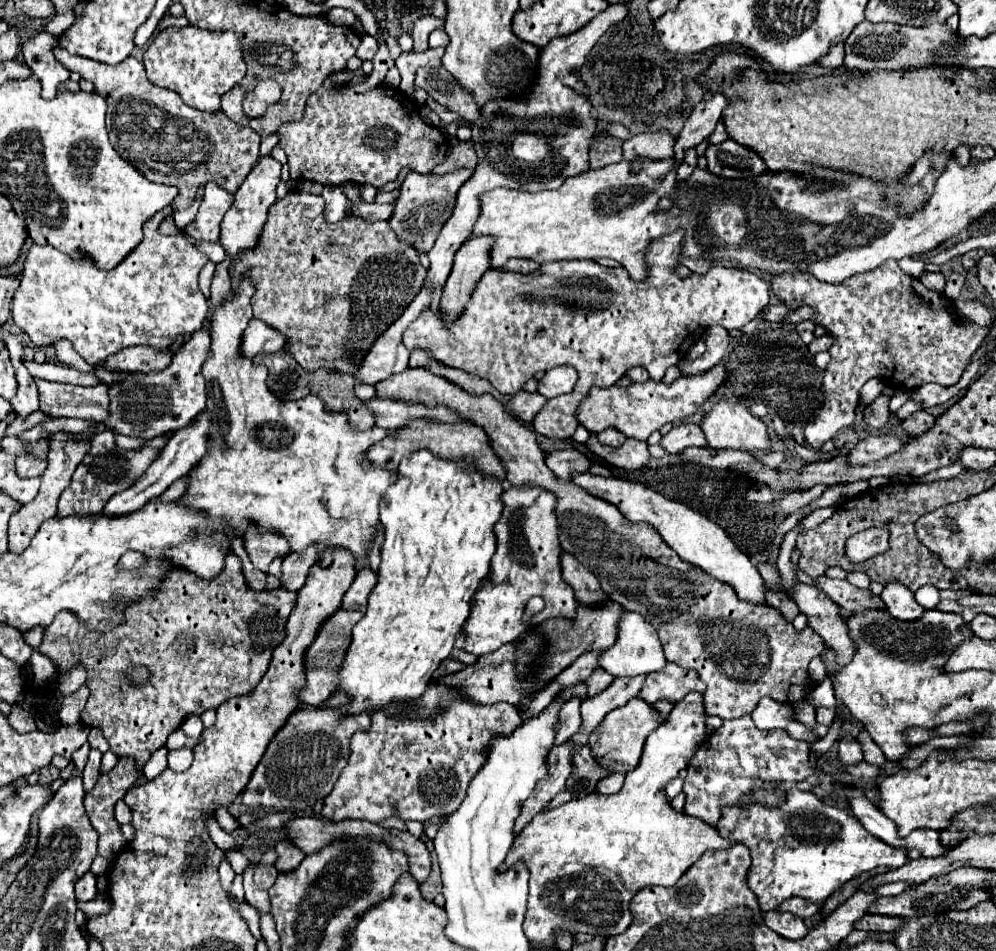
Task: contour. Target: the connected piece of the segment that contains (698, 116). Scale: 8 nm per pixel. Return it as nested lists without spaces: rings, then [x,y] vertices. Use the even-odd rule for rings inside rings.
[[[716,93],[712,99],[700,101],[694,107],[694,111],[690,113],[690,117],[688,117],[682,133],[676,139],[676,147],[674,147],[674,151],[676,151],[676,155],[674,155],[676,163],[682,161],[686,149],[700,145],[706,137],[712,135],[712,131],[716,129],[716,123],[722,117],[722,111],[728,105],[730,105],[728,97],[722,95],[722,93]]]

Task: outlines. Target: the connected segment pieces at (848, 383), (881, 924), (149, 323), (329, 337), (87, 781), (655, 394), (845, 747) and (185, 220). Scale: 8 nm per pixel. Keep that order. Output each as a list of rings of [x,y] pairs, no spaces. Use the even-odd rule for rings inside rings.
[[[886,261],[874,271],[852,275],[850,279],[836,285],[822,283],[808,273],[776,275],[772,277],[772,291],[792,307],[800,307],[800,305],[814,307],[818,311],[814,323],[824,325],[826,331],[832,333],[836,339],[834,345],[830,347],[832,361],[828,363],[822,379],[826,401],[812,421],[816,423],[816,449],[820,449],[822,443],[832,439],[840,429],[854,423],[858,393],[868,379],[884,377],[884,381],[894,389],[916,389],[924,383],[940,383],[944,387],[956,385],[972,353],[980,347],[970,343],[970,327],[962,327],[954,319],[954,311],[950,305],[946,305],[948,299],[944,297],[944,293],[936,293],[936,291],[932,293],[918,279],[902,273],[896,261]]]
[[[864,915],[864,919],[860,919],[856,923],[856,929],[864,929],[864,931],[898,931],[898,927],[902,927],[904,919],[902,917],[890,917],[890,915]]]
[[[164,207],[152,215],[144,223],[142,243],[110,271],[100,271],[88,255],[70,257],[50,245],[32,243],[24,263],[22,283],[12,299],[14,325],[20,327],[36,345],[54,345],[56,339],[68,339],[86,363],[100,363],[108,355],[134,345],[148,345],[156,351],[164,351],[174,345],[176,337],[200,329],[210,307],[198,287],[198,273],[208,259],[184,235],[164,237],[158,233],[162,217],[168,215],[172,215],[172,207]]]
[[[294,191],[288,193],[284,199],[278,199],[268,211],[268,221],[262,235],[258,237],[256,247],[240,251],[238,257],[232,261],[228,269],[230,281],[234,291],[244,279],[250,279],[250,283],[254,283],[254,317],[266,321],[266,325],[276,327],[276,331],[282,331],[286,335],[286,347],[282,349],[288,351],[306,371],[316,371],[322,367],[338,369],[336,363],[348,359],[348,373],[354,375],[356,381],[356,397],[372,399],[374,385],[362,383],[356,377],[362,355],[370,351],[374,339],[378,339],[378,335],[382,335],[394,323],[394,319],[398,319],[402,311],[412,303],[422,287],[426,269],[422,267],[418,253],[410,245],[402,243],[388,227],[388,221],[366,223],[362,219],[344,219],[338,223],[326,223],[322,213],[322,195]]]
[[[92,749],[90,755],[88,755],[88,763],[82,771],[82,777],[84,777],[84,791],[90,791],[94,785],[96,785],[96,779],[100,775],[100,759],[102,759],[102,753]]]
[[[718,363],[704,375],[680,377],[672,385],[666,385],[662,381],[654,383],[652,379],[648,379],[644,383],[632,383],[628,387],[610,387],[610,389],[592,387],[588,397],[582,401],[576,417],[592,433],[600,433],[608,427],[616,427],[626,437],[646,441],[662,425],[674,423],[674,421],[686,421],[688,417],[696,415],[700,411],[700,407],[722,385],[728,383],[728,377],[730,377],[730,371],[726,369],[726,365]]]
[[[846,735],[838,741],[838,759],[844,765],[854,765],[854,763],[862,761],[862,749],[860,749],[860,743],[856,738]]]
[[[196,202],[194,203],[194,206],[191,206],[184,211],[175,211],[173,213],[174,222],[181,231],[184,230],[186,225],[188,225],[195,219],[199,206],[200,202]]]

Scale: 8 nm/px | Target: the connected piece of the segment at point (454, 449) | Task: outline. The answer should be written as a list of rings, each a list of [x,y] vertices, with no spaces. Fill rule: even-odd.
[[[418,419],[418,423],[410,423],[410,427],[406,427],[402,431],[392,431],[390,435],[386,435],[386,439],[382,439],[374,447],[370,447],[370,451],[366,451],[366,459],[370,459],[370,463],[374,463],[374,467],[386,467],[388,471],[396,471],[400,459],[418,449],[430,449],[434,455],[444,457],[444,459],[474,459],[478,463],[478,469],[486,471],[486,475],[498,477],[500,481],[506,479],[506,473],[488,443],[488,435],[480,427],[466,423],[466,421],[462,421],[462,423],[430,423],[430,419]]]

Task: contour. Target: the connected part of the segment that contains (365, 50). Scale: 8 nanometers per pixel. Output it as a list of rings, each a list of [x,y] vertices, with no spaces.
[[[366,33],[366,35],[362,37],[362,43],[360,43],[356,55],[366,61],[366,59],[372,59],[376,53],[378,53],[378,41],[376,41],[372,35]]]

